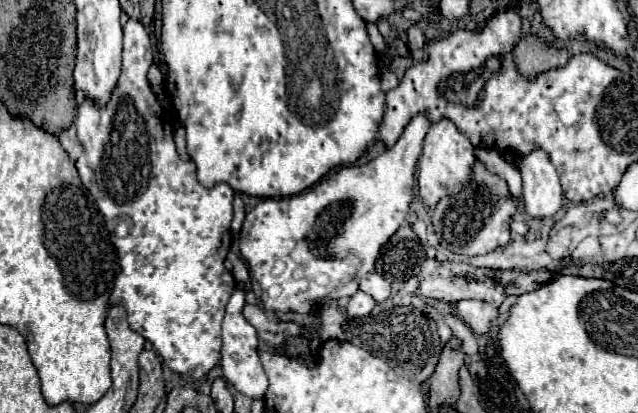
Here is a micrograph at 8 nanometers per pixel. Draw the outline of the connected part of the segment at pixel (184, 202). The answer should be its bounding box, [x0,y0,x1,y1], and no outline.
[75,18,235,380]

